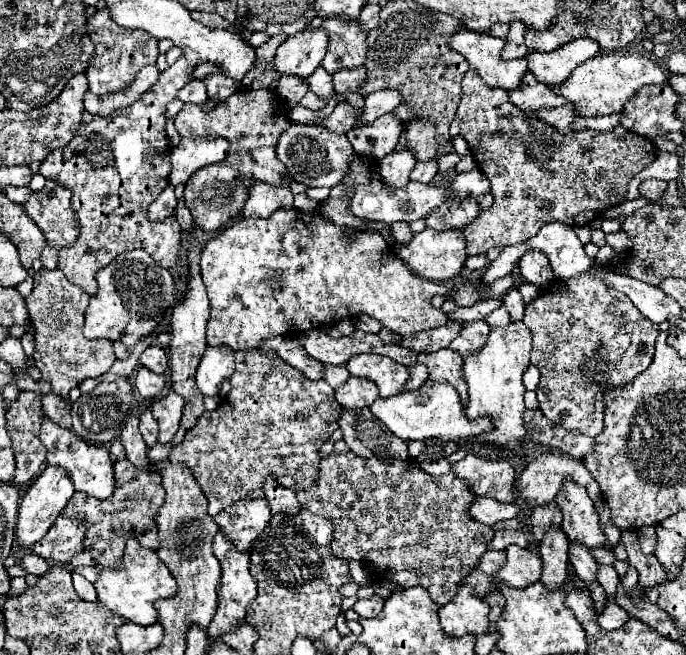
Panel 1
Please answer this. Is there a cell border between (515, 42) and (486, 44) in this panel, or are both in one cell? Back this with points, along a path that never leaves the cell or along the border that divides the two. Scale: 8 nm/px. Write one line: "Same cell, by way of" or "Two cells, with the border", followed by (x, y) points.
Two cells, with the border (505, 39), (505, 45), (503, 51), (501, 52), (501, 58), (504, 61), (513, 61), (515, 58), (526, 57)

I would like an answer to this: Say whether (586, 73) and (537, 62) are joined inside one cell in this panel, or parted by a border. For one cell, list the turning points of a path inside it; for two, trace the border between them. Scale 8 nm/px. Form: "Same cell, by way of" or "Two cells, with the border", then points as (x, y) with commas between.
Two cells, with the border (553, 86), (562, 86), (565, 82), (568, 82), (570, 75), (573, 73), (573, 70), (577, 69), (577, 66), (596, 56)

